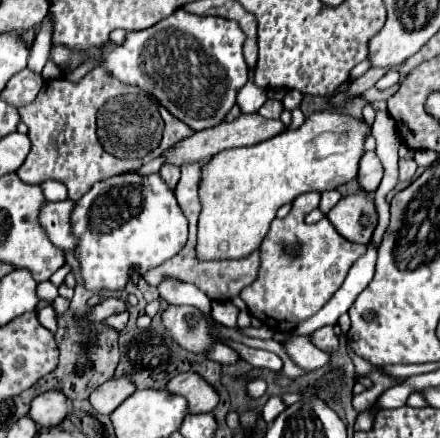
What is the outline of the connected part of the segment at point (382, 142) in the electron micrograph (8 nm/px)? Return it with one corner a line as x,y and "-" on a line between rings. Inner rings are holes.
379,112
375,116
375,124
373,124
373,136
377,140
377,156
379,160
383,162
383,168
385,168
385,176
379,184
379,188
375,190
375,208
377,208
377,218
379,218
379,224
375,228
375,234
373,234
373,240
375,244
379,246
381,242
381,236
389,224
389,204
385,200
385,196
389,194
389,190
393,190
393,186
397,184
397,150
399,150
399,134
395,130
395,124
393,120
389,118
387,112

